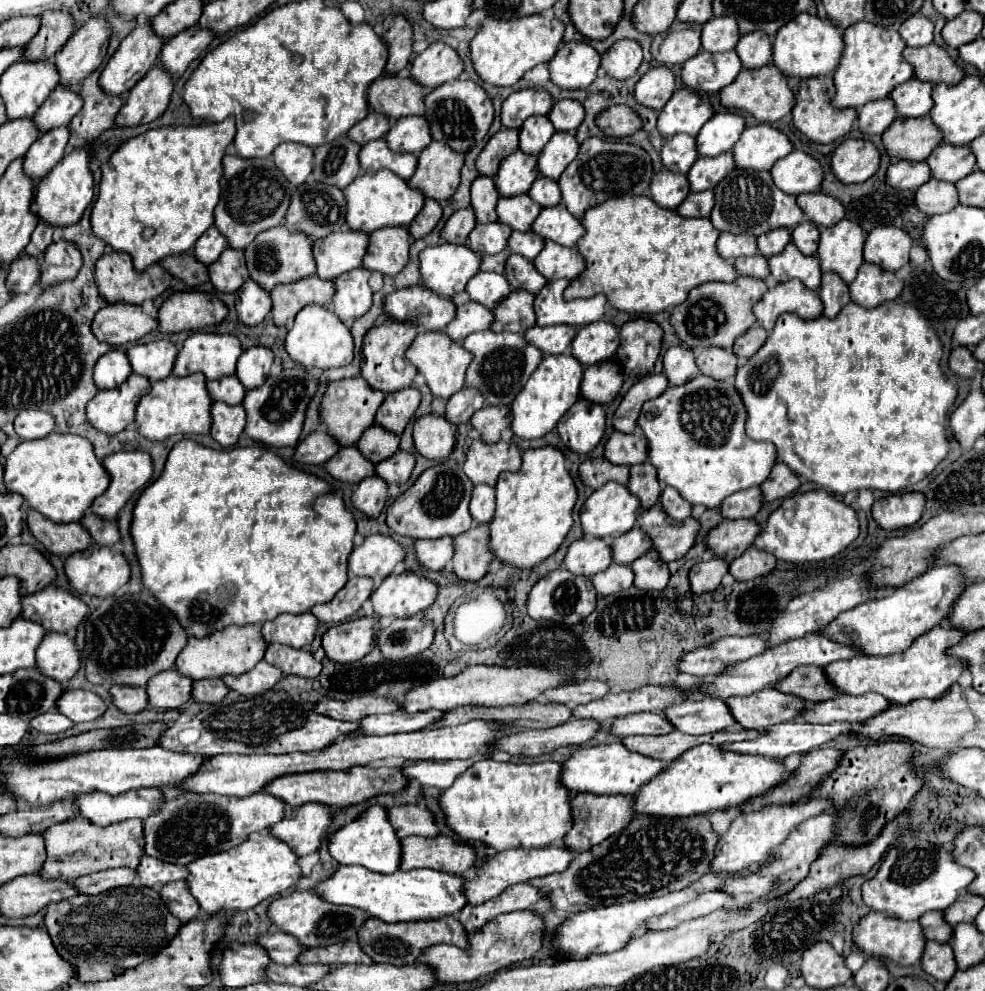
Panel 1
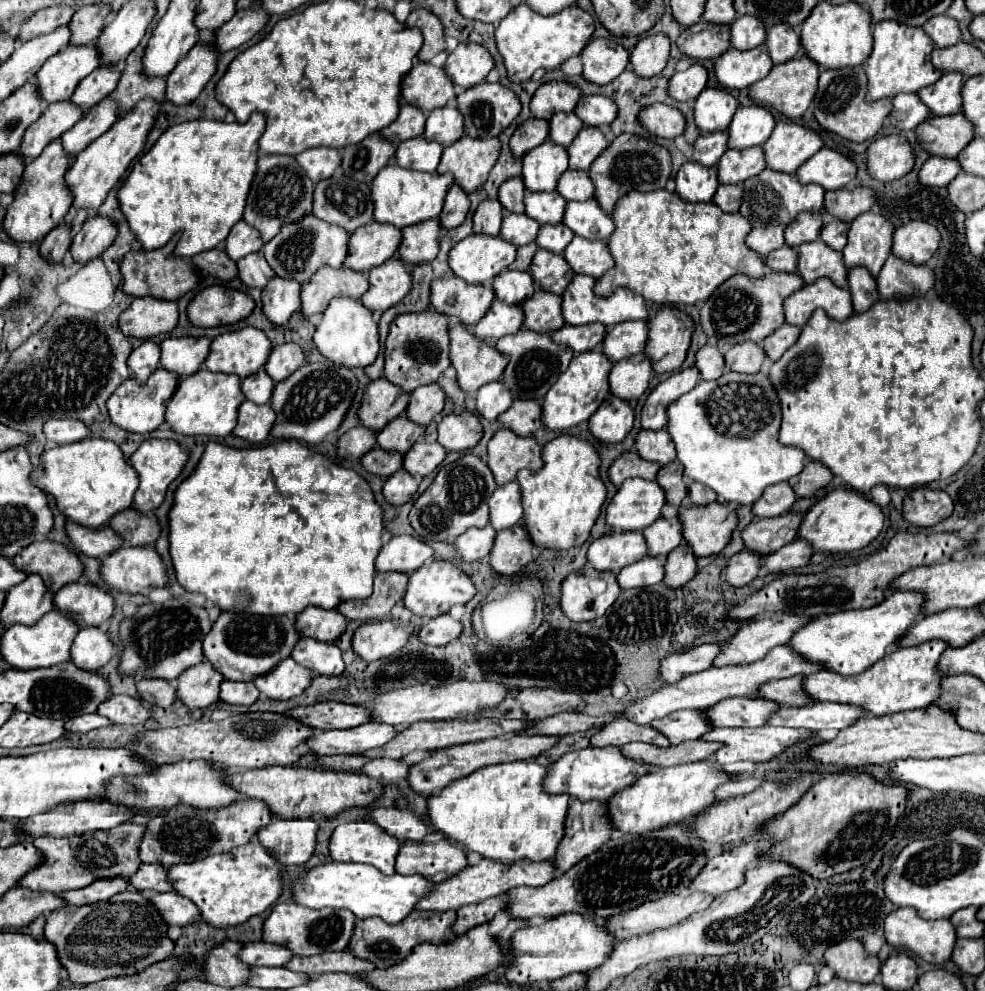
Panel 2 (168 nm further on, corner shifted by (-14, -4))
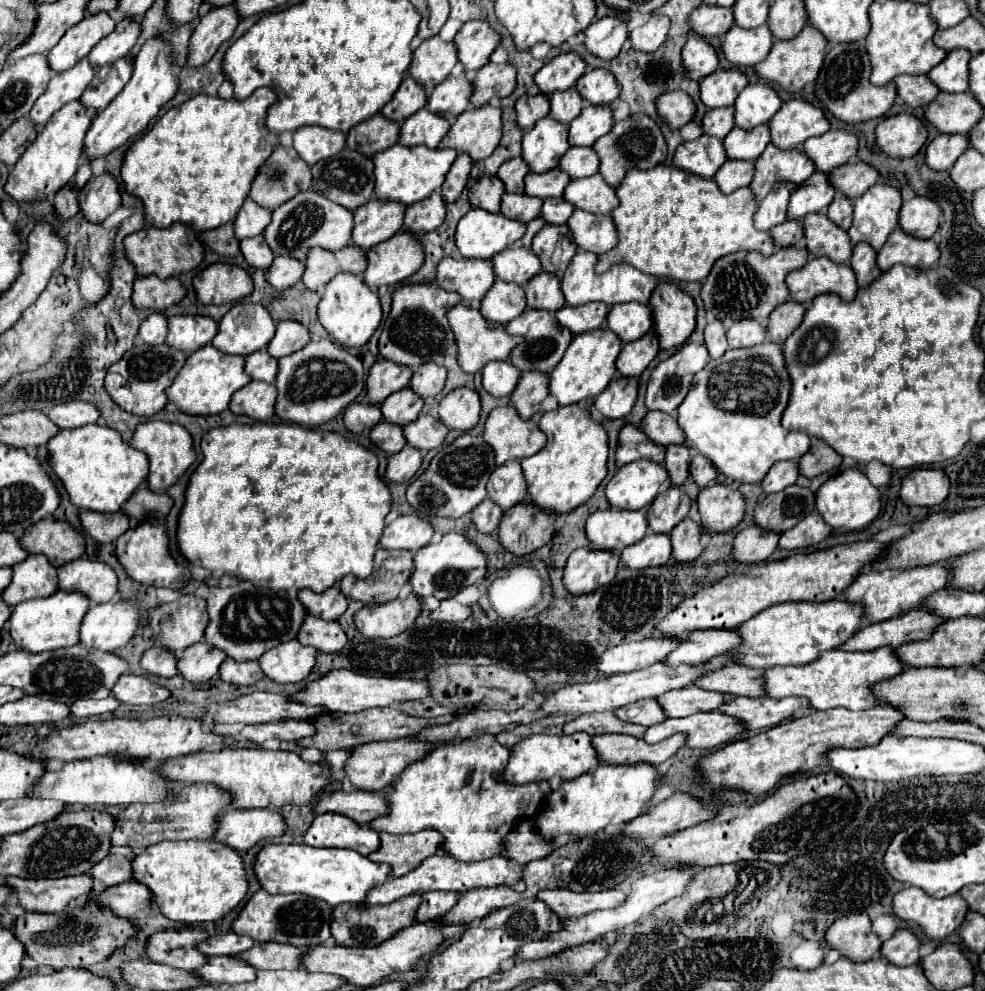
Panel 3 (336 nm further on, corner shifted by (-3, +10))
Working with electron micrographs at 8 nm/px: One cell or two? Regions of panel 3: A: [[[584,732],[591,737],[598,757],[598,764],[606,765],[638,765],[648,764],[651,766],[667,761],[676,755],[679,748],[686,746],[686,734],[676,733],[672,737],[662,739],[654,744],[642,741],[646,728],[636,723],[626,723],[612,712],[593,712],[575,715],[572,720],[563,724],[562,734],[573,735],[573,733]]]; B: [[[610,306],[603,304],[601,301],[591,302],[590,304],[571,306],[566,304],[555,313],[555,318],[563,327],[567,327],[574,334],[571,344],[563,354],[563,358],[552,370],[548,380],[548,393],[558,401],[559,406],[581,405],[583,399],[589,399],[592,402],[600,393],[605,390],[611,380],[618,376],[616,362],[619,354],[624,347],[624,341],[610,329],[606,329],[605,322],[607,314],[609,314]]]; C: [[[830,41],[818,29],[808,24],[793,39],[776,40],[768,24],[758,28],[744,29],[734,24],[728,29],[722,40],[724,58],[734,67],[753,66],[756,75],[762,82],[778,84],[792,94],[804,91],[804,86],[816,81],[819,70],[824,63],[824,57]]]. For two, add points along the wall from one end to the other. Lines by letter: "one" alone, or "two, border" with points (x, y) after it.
A: two, border (591, 737), (594, 734), (602, 733), (624, 733), (641, 738)
B: two, border (604, 326), (598, 326), (593, 330), (584, 330), (574, 335)
C: two, border (775, 39), (765, 58), (753, 66)

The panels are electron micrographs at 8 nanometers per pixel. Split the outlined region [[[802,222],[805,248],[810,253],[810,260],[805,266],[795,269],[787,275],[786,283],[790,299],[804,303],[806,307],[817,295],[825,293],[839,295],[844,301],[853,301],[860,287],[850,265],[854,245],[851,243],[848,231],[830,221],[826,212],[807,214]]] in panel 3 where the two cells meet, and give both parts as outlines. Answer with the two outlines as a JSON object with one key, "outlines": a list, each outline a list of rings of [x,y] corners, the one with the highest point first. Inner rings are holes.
{"outlines":[[[[826,212],[807,214],[802,222],[810,258],[828,257],[835,264],[850,262],[854,245],[848,231],[830,221]]],[[[828,257],[810,258],[807,264],[787,275],[790,299],[806,307],[817,295],[839,295],[844,301],[855,299],[859,284],[850,262],[835,264]]]]}

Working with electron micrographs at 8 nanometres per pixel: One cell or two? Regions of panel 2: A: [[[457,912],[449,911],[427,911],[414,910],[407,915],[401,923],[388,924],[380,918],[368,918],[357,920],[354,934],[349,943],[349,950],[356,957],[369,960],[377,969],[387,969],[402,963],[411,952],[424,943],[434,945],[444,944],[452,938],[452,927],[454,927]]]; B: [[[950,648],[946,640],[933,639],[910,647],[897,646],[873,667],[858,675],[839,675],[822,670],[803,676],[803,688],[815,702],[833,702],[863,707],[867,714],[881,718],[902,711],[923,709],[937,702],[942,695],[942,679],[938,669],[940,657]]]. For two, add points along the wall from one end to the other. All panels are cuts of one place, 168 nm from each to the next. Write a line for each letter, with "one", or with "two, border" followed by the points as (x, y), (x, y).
A: one
B: one

